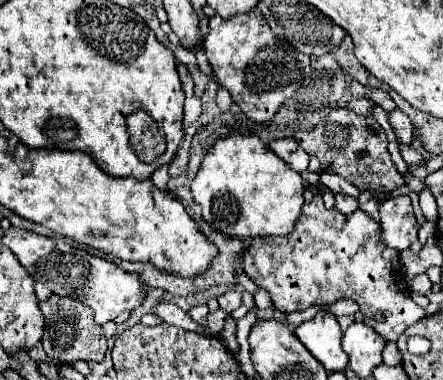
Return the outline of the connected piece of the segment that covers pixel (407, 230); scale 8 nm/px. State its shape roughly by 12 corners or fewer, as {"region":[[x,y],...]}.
{"region":[[407,195],[379,207],[383,243],[405,251],[417,241]]}

